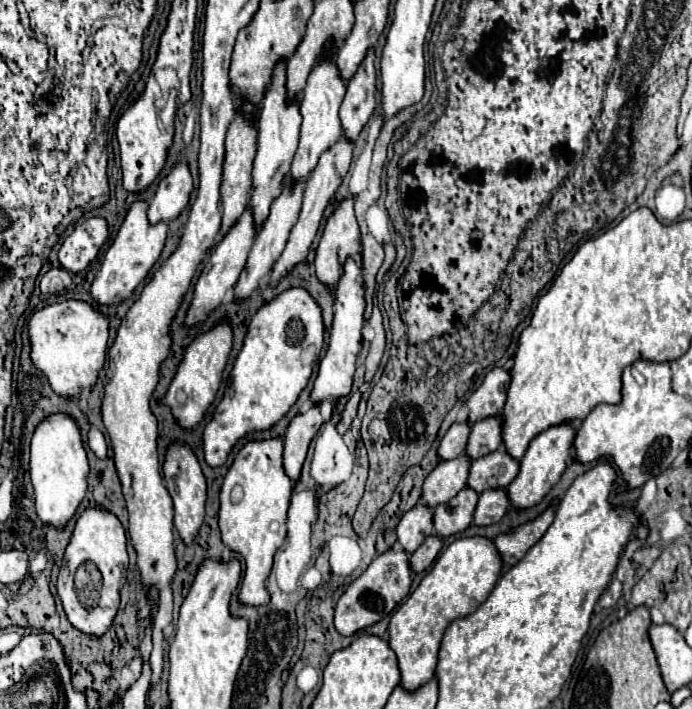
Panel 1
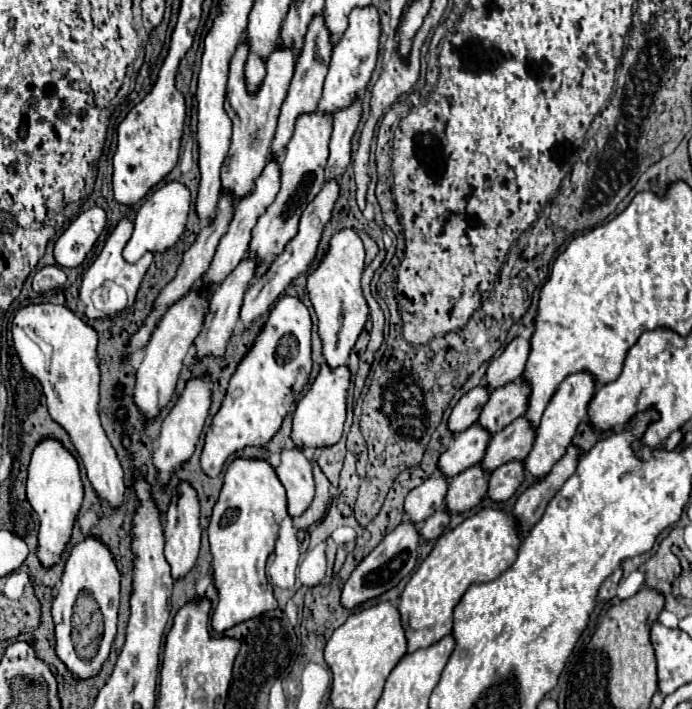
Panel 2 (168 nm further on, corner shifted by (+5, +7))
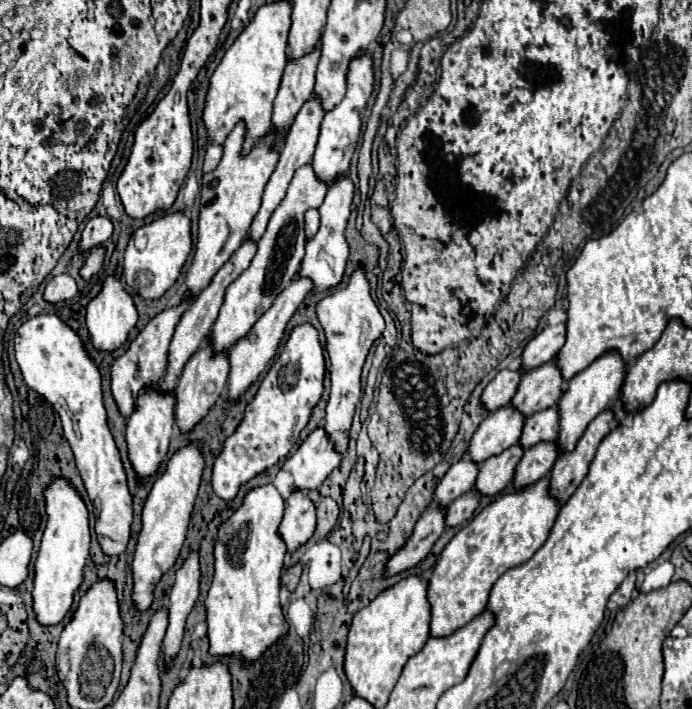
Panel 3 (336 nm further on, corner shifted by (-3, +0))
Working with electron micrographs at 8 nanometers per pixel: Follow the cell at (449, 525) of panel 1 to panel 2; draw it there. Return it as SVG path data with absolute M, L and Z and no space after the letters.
M480 463L452 477L450 489L446 495L446 509L454 513L462 513L476 507L488 491L488 479L490 479L490 473L484 471Z

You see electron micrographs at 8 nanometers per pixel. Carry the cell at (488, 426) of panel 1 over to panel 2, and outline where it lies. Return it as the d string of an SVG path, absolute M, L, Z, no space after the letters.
M516 379L508 385L502 385L492 391L488 403L480 413L480 425L488 429L492 435L510 425L516 417L524 415L528 409L530 385L524 379Z

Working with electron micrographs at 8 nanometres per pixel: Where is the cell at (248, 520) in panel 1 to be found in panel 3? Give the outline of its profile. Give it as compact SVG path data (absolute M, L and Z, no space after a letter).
M266 484L266 486L256 486L248 490L242 500L242 506L220 526L218 540L214 546L216 572L206 598L210 654L216 654L216 656L240 654L246 660L256 660L270 644L274 644L280 636L288 632L288 622L282 614L282 606L278 600L280 576L282 576L282 566L286 556L284 540L280 540L280 534L278 534L282 514L284 514L284 498L278 494L274 484Z

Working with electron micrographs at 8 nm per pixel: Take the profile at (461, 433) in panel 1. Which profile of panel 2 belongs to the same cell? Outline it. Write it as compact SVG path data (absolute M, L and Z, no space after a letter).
M478 385L474 389L470 389L452 409L450 419L448 419L448 427L454 433L460 433L464 429L468 429L468 425L476 423L480 417L482 407L486 405L486 401L490 399L490 389L488 385Z

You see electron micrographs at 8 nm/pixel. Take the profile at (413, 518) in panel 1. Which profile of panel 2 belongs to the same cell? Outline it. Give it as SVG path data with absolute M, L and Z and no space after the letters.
M432 475L422 485L418 485L408 493L404 509L414 523L422 523L432 513L444 507L446 493L448 493L448 477Z

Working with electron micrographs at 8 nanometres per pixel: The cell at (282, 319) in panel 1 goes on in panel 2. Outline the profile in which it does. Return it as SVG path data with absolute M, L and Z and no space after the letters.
M284 295L274 305L264 331L256 337L254 347L232 375L224 403L214 415L206 433L206 445L202 449L200 463L208 477L218 477L226 461L236 451L244 447L264 447L280 431L280 425L292 403L298 399L310 379L310 329L310 313L298 297Z

